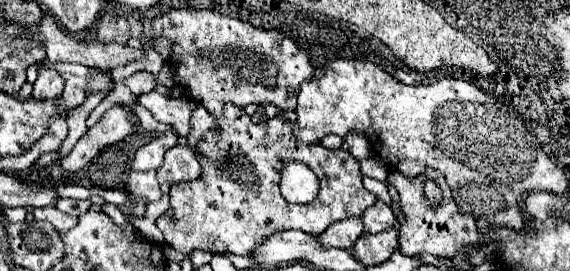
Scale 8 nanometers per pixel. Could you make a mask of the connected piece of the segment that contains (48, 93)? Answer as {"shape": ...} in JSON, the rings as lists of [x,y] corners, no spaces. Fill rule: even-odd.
{"shape":[[[39,67],[39,77],[33,83],[31,97],[35,99],[53,99],[63,93],[65,79],[53,67]]]}

